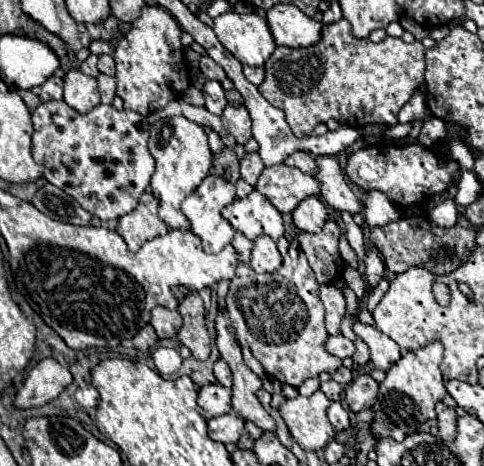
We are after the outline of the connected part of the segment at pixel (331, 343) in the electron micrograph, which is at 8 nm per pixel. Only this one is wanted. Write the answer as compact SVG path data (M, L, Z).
M342 335L328 337L328 341L326 341L324 347L326 347L326 351L328 351L330 355L340 357L340 359L344 359L344 357L352 357L352 353L354 353L354 345L352 345L346 337L342 337Z

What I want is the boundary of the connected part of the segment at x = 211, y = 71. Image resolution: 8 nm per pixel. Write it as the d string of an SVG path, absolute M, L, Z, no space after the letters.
M202 55L202 57L200 57L200 71L202 71L208 79L216 79L216 81L224 81L224 79L226 79L224 69L222 69L214 59L210 59L208 55Z

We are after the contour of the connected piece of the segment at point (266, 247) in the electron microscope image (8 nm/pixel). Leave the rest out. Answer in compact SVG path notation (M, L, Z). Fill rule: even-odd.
M262 235L262 237L254 239L250 267L256 273L274 273L280 267L280 263L282 263L282 255L270 237Z

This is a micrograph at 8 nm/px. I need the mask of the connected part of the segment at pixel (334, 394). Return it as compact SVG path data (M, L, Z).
M334 380L322 382L320 390L332 401L340 401L341 399L342 386Z

